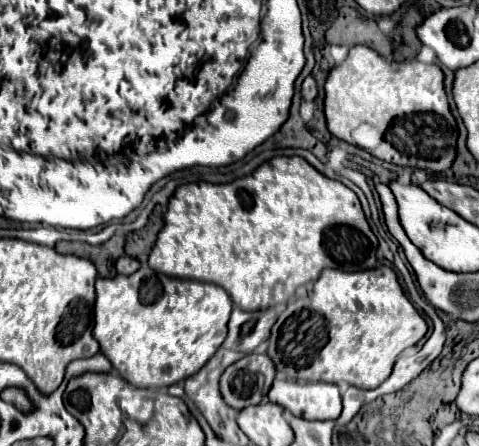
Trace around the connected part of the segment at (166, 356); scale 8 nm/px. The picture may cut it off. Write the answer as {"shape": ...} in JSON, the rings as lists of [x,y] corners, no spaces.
{"shape":[[[142,266],[136,274],[98,278],[94,338],[102,354],[132,386],[164,388],[196,374],[228,334],[230,296],[216,284],[168,278]]]}

